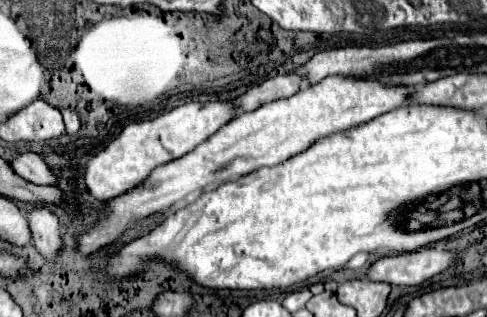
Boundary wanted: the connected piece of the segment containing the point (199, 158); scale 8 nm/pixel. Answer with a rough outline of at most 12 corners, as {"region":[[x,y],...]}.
{"region":[[336,75],[242,113],[108,201],[80,251],[410,101]]}

